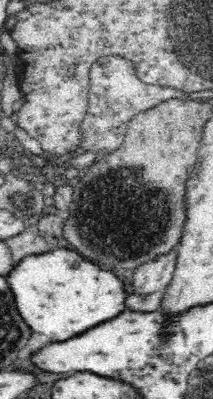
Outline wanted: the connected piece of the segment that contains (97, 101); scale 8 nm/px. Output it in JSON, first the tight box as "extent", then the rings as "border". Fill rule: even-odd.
{"extent":[77,55,187,153],"border":[[[121,55],[98,58],[89,69],[88,107],[79,125],[77,149],[90,153],[113,152],[122,145],[128,123],[138,114],[172,98],[187,97],[182,90],[170,86],[144,83],[137,74],[132,60]]]}

